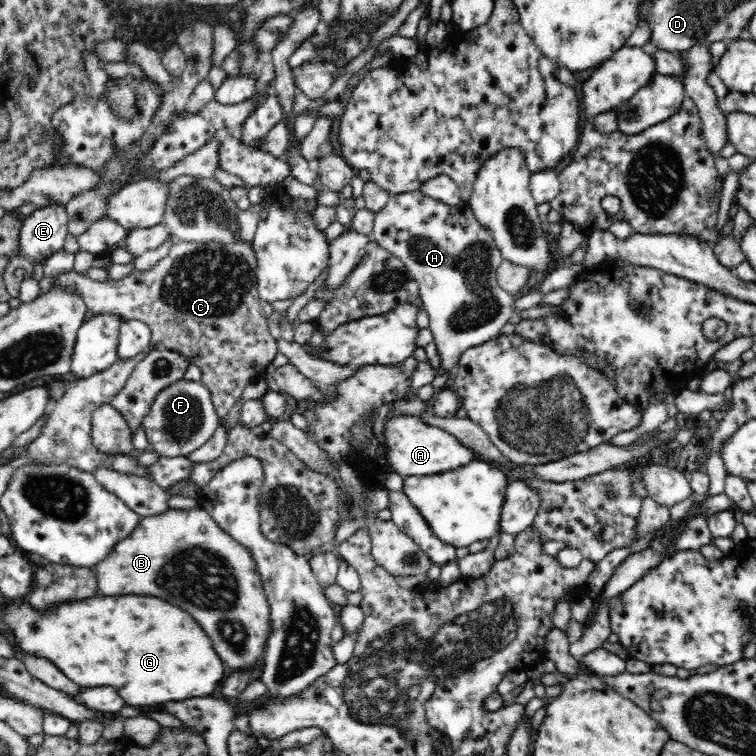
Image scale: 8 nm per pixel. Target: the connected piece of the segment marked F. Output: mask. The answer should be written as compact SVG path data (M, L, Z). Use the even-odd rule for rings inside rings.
M182 377L156 396L150 411L142 422L149 449L160 457L188 457L212 438L219 426L218 414L213 404L210 390L200 381Z

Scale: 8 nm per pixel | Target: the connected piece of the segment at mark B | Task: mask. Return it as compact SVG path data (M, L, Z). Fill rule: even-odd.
M199 505L169 508L158 514L141 517L138 526L128 534L128 538L117 542L95 568L98 573L97 594L148 594L164 598L170 604L186 610L212 640L212 646L221 658L226 674L236 670L248 670L262 662L261 650L268 638L270 607L256 561L246 546L231 538L230 534L211 518L210 513Z

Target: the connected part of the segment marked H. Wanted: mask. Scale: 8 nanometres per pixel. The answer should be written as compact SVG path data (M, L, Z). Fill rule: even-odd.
M421 191L390 193L388 202L374 213L373 223L370 238L398 257L418 283L430 322L429 329L437 344L436 350L442 357L443 370L451 369L454 375L458 357L464 350L498 337L498 331L515 311L513 301L516 296L506 292L497 282L496 269L503 261L503 256L494 233L478 221L468 201L461 200L457 205L450 205Z

